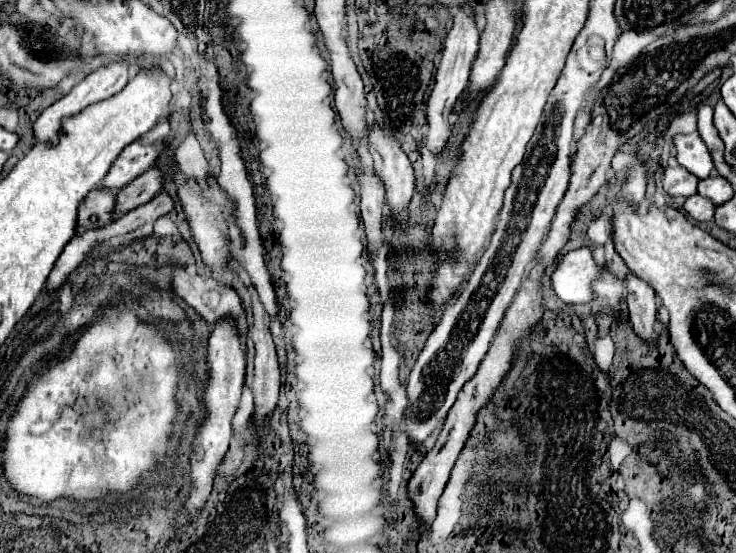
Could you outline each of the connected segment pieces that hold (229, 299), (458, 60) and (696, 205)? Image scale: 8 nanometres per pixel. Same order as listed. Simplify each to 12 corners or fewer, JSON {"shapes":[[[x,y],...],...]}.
{"shapes":[[[172,268],[174,292],[208,324],[242,320],[232,286]],[[474,2],[458,8],[428,100],[424,148],[440,154],[448,116],[468,86],[480,28]],[[700,194],[686,198],[684,210],[698,222],[714,216],[714,204]]]}

